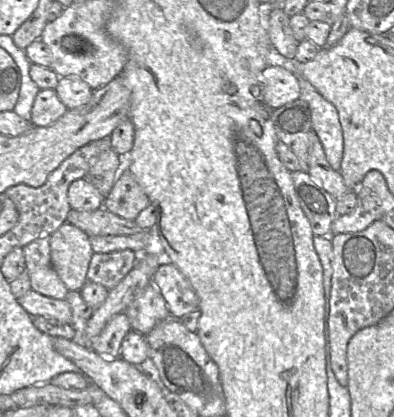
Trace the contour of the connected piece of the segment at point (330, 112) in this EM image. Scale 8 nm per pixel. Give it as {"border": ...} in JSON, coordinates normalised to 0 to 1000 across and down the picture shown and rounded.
{"border":[[[751,180],[761,204],[761,235],[772,240],[789,269],[792,312],[805,321],[838,398],[865,408],[871,376],[871,324],[858,269],[845,249],[830,242],[764,180]]]}

